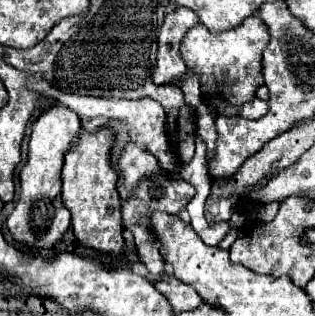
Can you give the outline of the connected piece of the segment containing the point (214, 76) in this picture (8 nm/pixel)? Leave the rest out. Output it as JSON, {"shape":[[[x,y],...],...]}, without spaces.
{"shape":[[[250,16],[244,20],[242,26],[218,34],[206,30],[206,26],[200,24],[188,30],[188,34],[180,44],[180,54],[186,66],[198,70],[202,100],[210,108],[216,108],[216,112],[222,116],[234,116],[238,114],[238,108],[244,102],[254,98],[256,88],[264,84],[262,52],[268,40],[270,40],[270,32],[260,16]]]}

